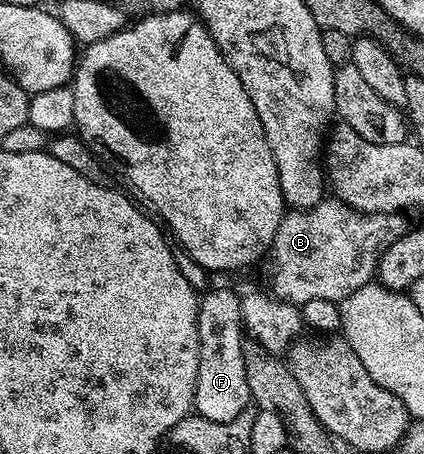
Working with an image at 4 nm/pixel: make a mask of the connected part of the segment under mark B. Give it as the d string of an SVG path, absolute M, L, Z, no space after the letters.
M335 198L319 200L312 208L285 211L270 253L271 295L297 306L314 298L345 300L354 290L373 283L382 254L405 234L404 220L394 212L360 212Z

